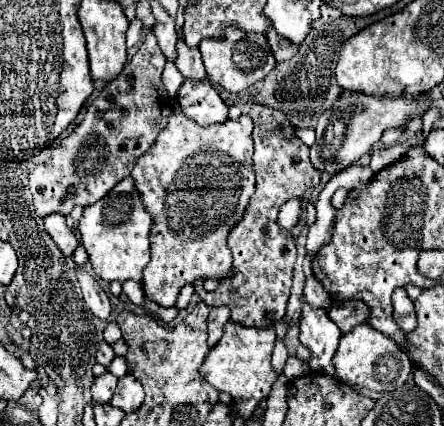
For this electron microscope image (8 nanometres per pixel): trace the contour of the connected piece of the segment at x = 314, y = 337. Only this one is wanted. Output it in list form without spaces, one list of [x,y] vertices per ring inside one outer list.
[[[302,301],[302,317],[300,317],[300,343],[308,347],[310,361],[308,365],[332,377],[336,383],[342,383],[336,377],[332,357],[338,349],[340,329],[328,319],[328,313],[322,309],[312,309],[306,301]]]

